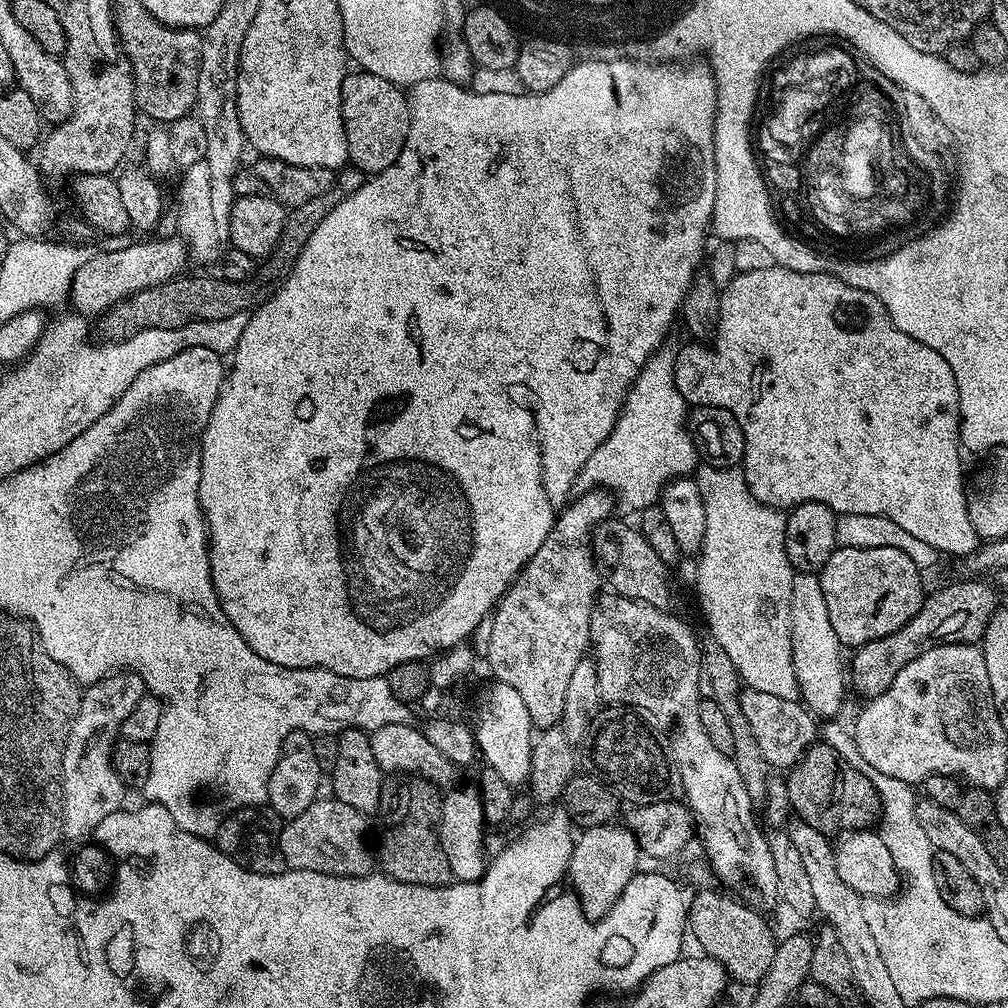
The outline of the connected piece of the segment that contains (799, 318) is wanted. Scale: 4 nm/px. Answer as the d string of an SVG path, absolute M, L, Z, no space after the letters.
M779 266L750 270L749 272L737 271L735 278L720 293L720 318L716 324L715 333L710 340L712 348L703 348L705 345L700 342L689 343L684 349L679 349L676 352L674 382L680 387L680 393L685 396L689 405L697 408L721 408L736 419L738 426L742 426L742 434L744 435L742 471L746 482L750 486L750 490L754 494L754 498L758 498L758 502L781 510L791 510L806 502L818 502L819 504L825 504L832 512L841 516L846 514L878 514L882 518L890 518L890 522L894 522L899 528L906 530L906 534L918 538L921 542L928 543L929 546L934 546L937 553L953 552L957 558L969 556L978 547L978 537L974 526L970 522L970 514L968 513L968 492L966 491L966 484L964 488L964 468L960 465L960 452L962 453L960 442L960 399L958 398L958 382L954 382L954 370L950 370L950 362L946 362L946 358L942 358L942 354L938 354L938 350L930 350L930 346L910 338L910 334L902 334L898 330L898 326L894 326L886 306L882 306L882 302L878 302L878 298L874 298L874 294L870 294L866 290L858 290L858 286L850 286L830 272L795 272L789 268L781 268Z

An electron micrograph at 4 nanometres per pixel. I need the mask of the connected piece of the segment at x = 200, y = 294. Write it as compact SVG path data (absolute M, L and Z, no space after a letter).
M355 166L345 167L337 171L334 183L326 194L318 194L318 198L310 198L310 202L302 202L302 206L291 209L284 217L284 229L278 238L276 248L269 256L263 257L262 263L253 272L251 280L242 282L230 282L223 278L212 276L188 276L181 274L172 280L162 282L153 288L147 288L120 300L114 307L109 308L95 321L94 332L101 341L115 342L123 340L133 332L141 332L146 328L181 328L188 324L189 320L217 320L219 316L229 316L239 312L248 312L266 303L278 289L286 282L286 278L292 272L294 262L298 254L310 242L310 234L318 230L318 222L338 206L358 186L365 182L365 173Z

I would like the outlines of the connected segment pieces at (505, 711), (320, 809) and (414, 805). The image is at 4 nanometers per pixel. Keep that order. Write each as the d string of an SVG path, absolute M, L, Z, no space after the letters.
M497 680L490 682L479 692L474 704L473 736L487 767L497 770L508 785L518 788L528 781L534 725L518 690Z
M318 798L302 814L281 827L280 849L288 868L318 870L335 876L366 876L374 868L374 852L368 848L368 820L365 813L335 798Z
M396 774L385 779L378 813L380 845L374 848L384 875L407 884L447 884L453 879L439 842L441 799L437 785L419 774Z

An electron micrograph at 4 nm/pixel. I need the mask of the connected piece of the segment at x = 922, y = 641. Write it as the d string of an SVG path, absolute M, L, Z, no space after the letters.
M964 578L957 584L948 584L936 593L929 595L924 605L894 634L886 634L886 638L878 638L874 642L866 642L855 649L850 656L850 684L864 695L871 698L882 694L898 678L899 672L918 658L926 650L943 644L976 644L983 641L984 631L990 618L997 612L998 592L991 583L983 584L980 578Z

